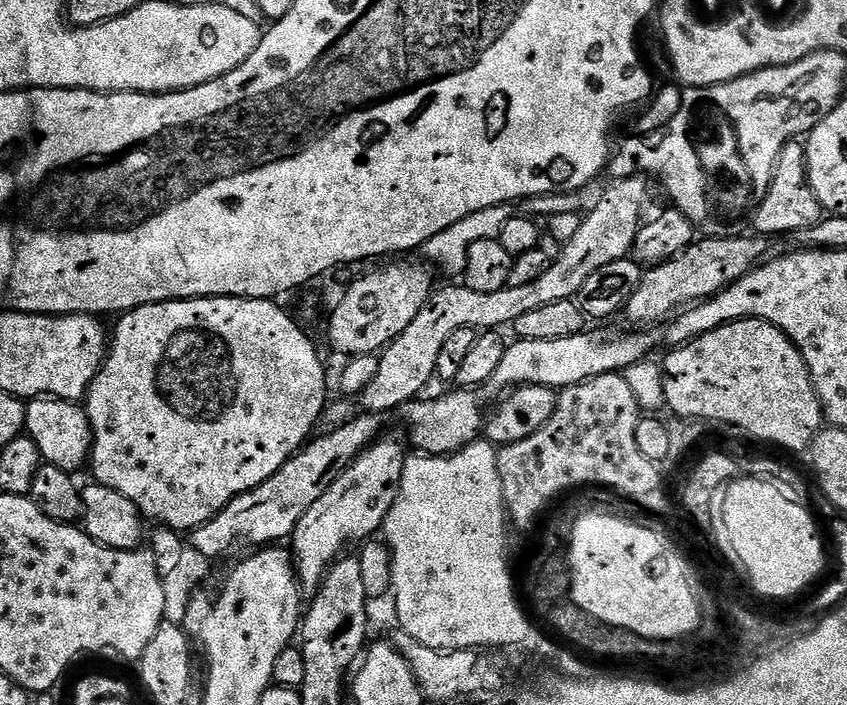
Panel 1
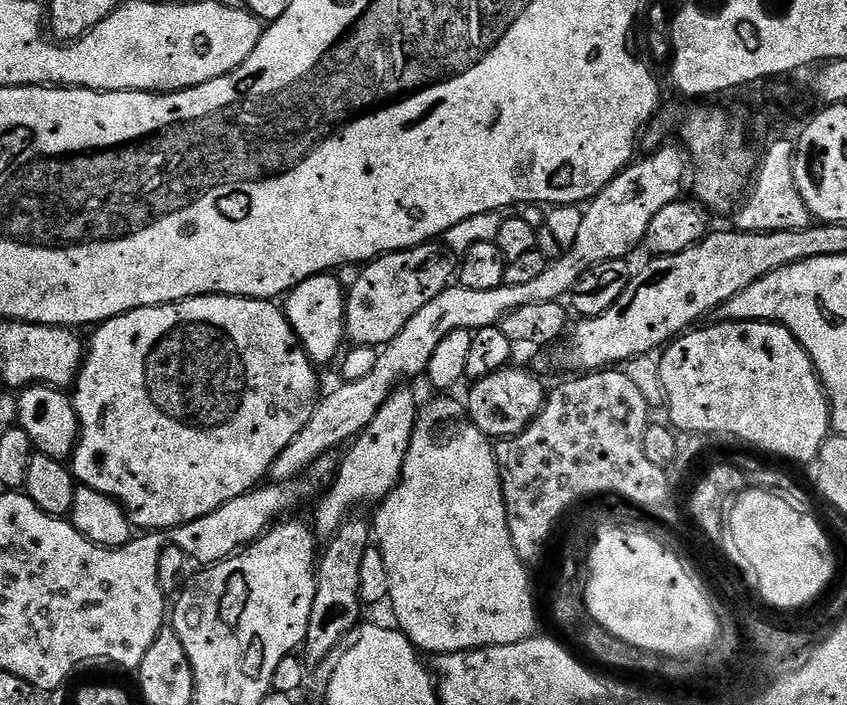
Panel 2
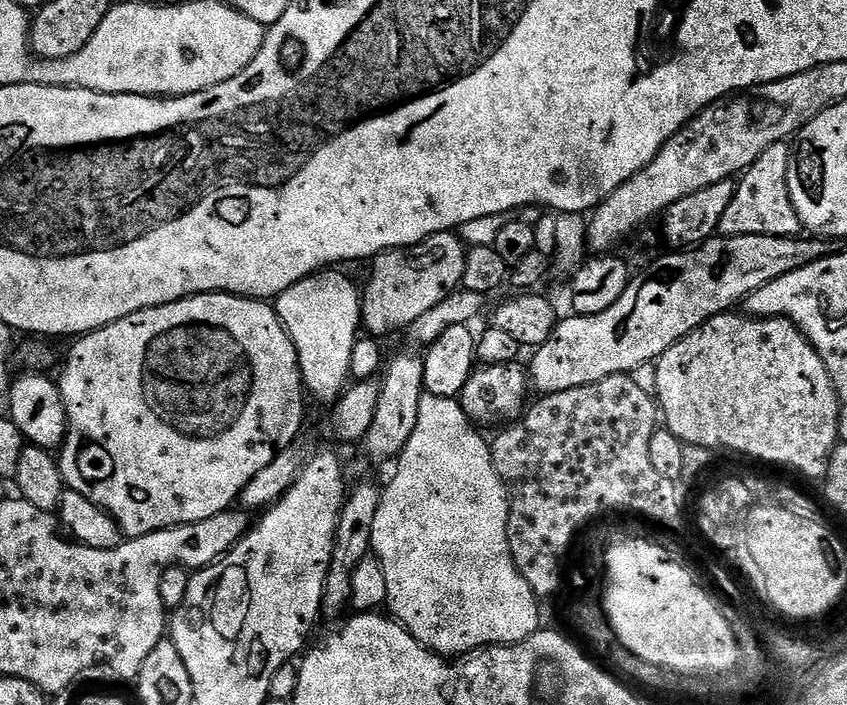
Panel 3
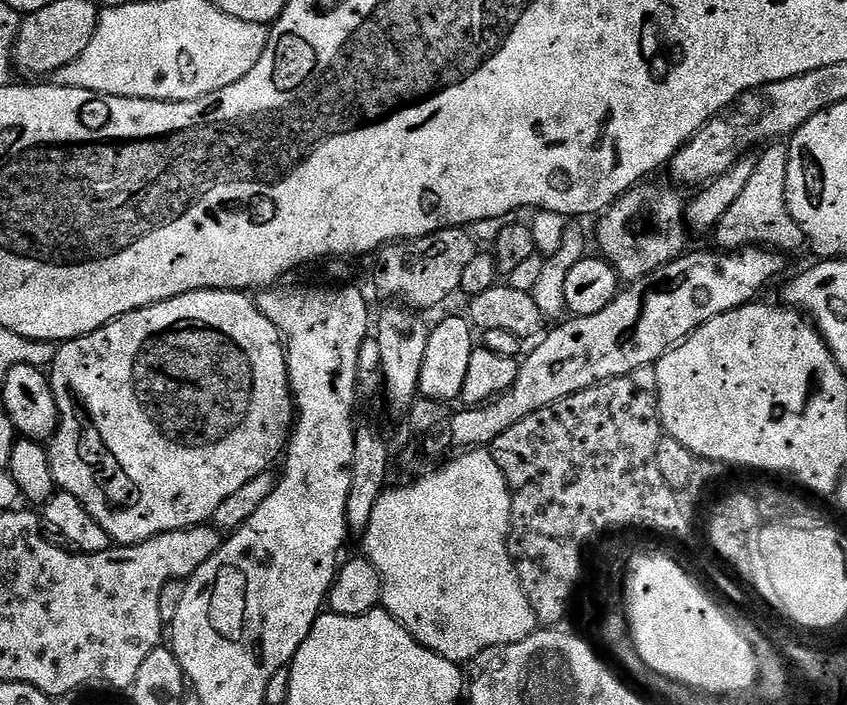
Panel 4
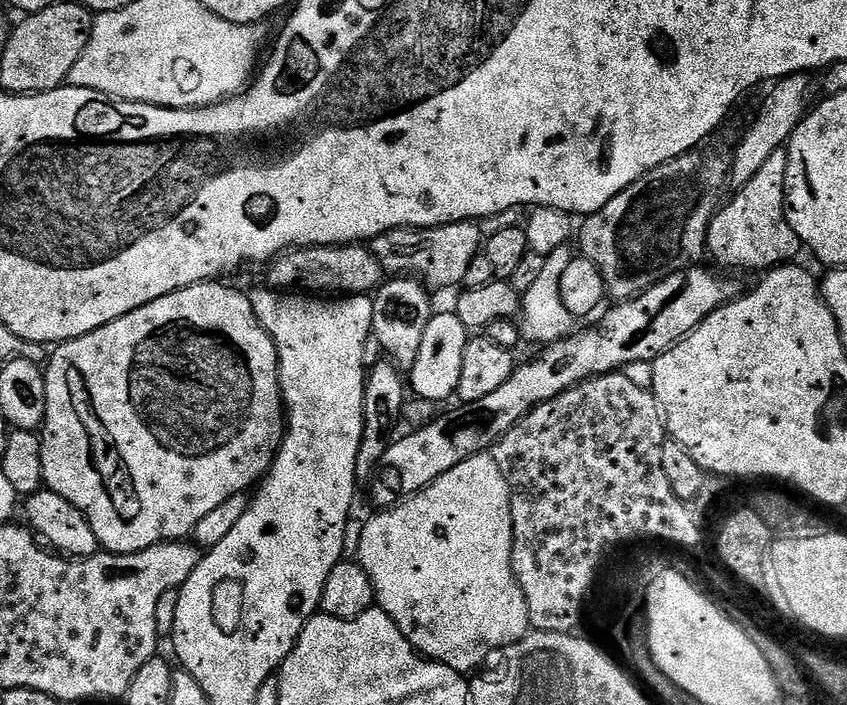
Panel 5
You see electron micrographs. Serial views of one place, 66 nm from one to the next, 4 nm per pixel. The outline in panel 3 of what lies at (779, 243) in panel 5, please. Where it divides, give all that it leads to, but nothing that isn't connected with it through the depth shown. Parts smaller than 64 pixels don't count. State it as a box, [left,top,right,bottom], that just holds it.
[718,143,802,238]

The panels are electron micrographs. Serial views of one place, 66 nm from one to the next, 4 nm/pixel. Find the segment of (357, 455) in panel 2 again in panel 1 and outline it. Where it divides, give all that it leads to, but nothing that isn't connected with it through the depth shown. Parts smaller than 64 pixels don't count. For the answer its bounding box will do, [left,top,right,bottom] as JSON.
[290,439,406,594]

